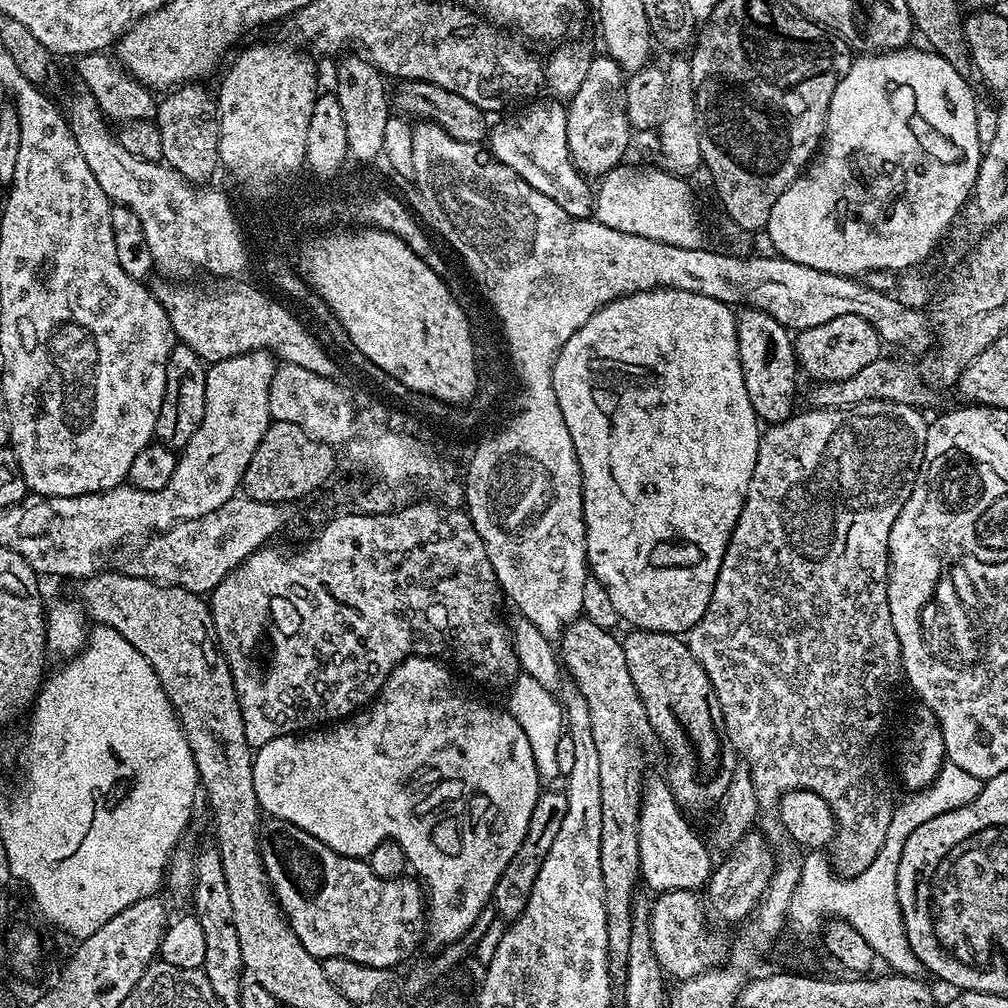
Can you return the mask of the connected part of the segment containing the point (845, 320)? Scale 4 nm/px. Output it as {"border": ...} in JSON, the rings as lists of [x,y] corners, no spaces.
{"border":[[[842,314],[842,318],[830,318],[830,322],[822,322],[822,326],[796,332],[794,343],[797,365],[803,375],[805,372],[813,376],[816,382],[850,378],[850,374],[858,374],[862,366],[870,366],[870,362],[879,360],[882,355],[882,341],[874,326],[854,314]]]}

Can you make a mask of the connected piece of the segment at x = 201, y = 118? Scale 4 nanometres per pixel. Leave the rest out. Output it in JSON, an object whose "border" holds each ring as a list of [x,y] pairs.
{"border":[[[200,84],[179,85],[157,103],[155,125],[162,137],[163,163],[178,170],[188,181],[207,183],[219,169],[220,124],[215,101]]]}

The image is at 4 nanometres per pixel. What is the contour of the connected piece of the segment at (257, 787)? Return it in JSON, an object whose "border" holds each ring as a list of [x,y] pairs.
{"border":[[[407,656],[388,675],[386,682],[380,688],[379,696],[363,710],[339,721],[335,726],[324,726],[304,735],[293,734],[274,738],[266,742],[266,746],[255,749],[252,757],[254,794],[260,803],[261,813],[267,814],[271,819],[285,820],[306,830],[306,834],[318,838],[318,842],[330,846],[343,856],[368,858],[383,840],[393,840],[402,848],[407,867],[412,872],[413,870],[417,872],[413,873],[426,889],[426,936],[429,941],[432,939],[436,946],[461,939],[474,925],[480,912],[489,907],[494,886],[498,886],[498,878],[502,878],[502,870],[510,866],[510,858],[514,858],[518,846],[522,846],[522,838],[526,838],[526,826],[530,826],[530,814],[534,814],[534,806],[542,791],[542,781],[535,766],[534,753],[522,727],[503,707],[495,708],[492,704],[483,704],[480,700],[471,700],[470,697],[463,696],[452,685],[452,676],[443,666],[445,667],[439,659],[430,656]]]}

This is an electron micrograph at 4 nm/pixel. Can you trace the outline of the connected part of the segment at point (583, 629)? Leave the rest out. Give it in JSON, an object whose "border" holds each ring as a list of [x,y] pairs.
{"border":[[[579,618],[567,630],[564,635],[558,640],[558,654],[562,659],[563,667],[570,675],[571,683],[576,685],[577,690],[582,694],[582,698],[586,698],[586,707],[590,710],[590,731],[594,733],[594,743],[598,750],[598,778],[602,778],[602,846],[600,847],[600,857],[602,858],[602,890],[606,898],[606,946],[608,947],[608,969],[612,975],[613,981],[622,982],[626,978],[626,966],[630,958],[630,926],[632,925],[632,902],[638,895],[636,883],[641,883],[642,877],[640,874],[640,859],[638,858],[638,822],[640,821],[640,798],[642,789],[646,783],[646,775],[644,776],[644,752],[640,749],[640,739],[644,735],[649,735],[648,719],[646,718],[646,710],[642,704],[642,698],[638,698],[638,690],[634,690],[634,682],[630,678],[630,670],[626,670],[626,654],[624,653],[623,643],[619,639],[615,640],[612,637],[613,633],[609,629],[602,626],[594,626],[594,622],[588,619]]]}

